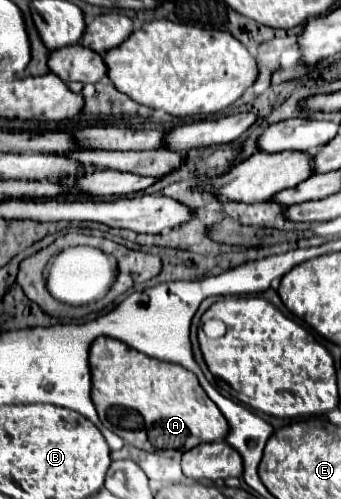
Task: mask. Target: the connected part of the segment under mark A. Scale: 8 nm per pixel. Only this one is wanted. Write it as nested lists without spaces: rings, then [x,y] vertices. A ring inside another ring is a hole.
[[[97,337],[93,341],[89,351],[89,365],[91,365],[91,381],[93,381],[91,399],[99,413],[99,419],[109,431],[119,435],[125,443],[151,453],[179,457],[185,451],[189,451],[189,447],[225,439],[229,431],[225,417],[221,415],[217,405],[207,397],[197,377],[185,367],[147,357],[131,349],[123,341],[117,341],[111,337]]]

